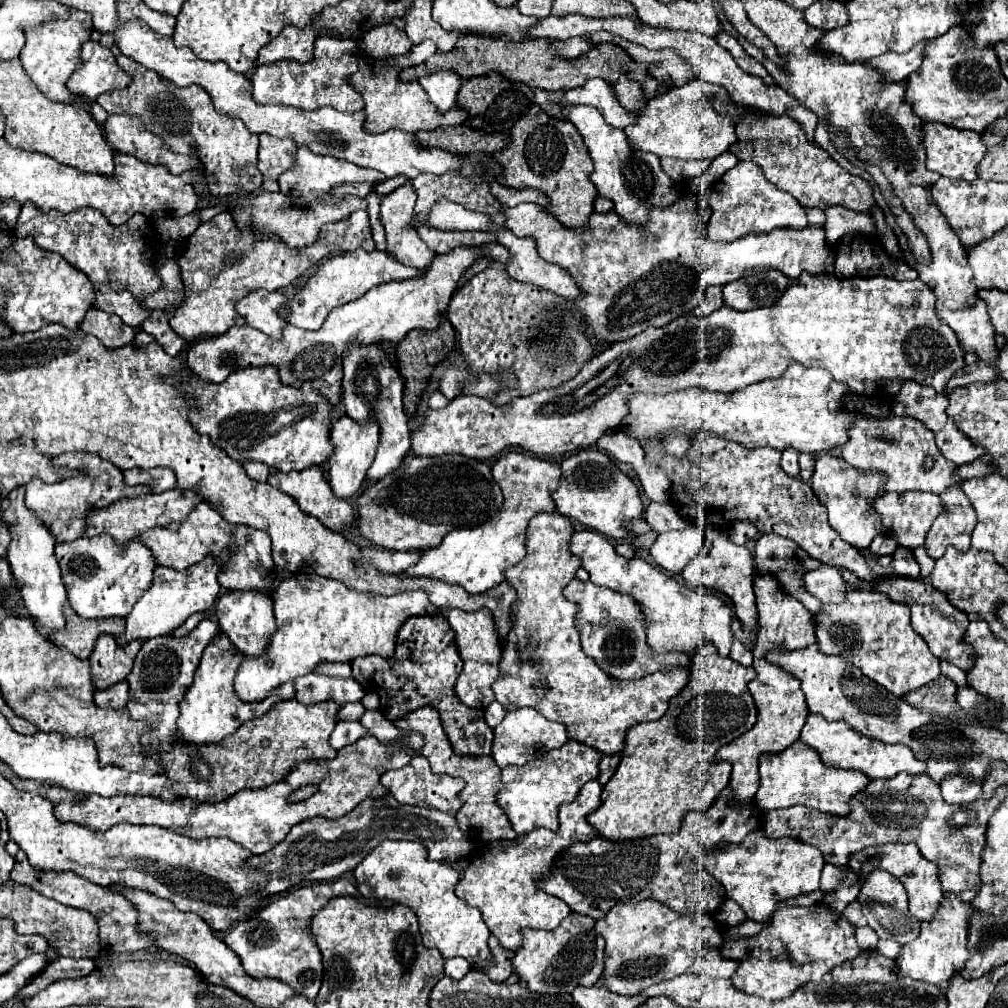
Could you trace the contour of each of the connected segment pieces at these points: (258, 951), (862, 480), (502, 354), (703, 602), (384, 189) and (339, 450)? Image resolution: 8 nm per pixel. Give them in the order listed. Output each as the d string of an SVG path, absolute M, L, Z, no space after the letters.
M346 878L322 884L310 884L270 902L270 906L264 906L256 914L256 918L240 922L236 928L232 928L226 934L224 942L228 948L236 952L246 974L250 974L252 978L278 978L286 982L292 990L296 990L296 994L304 994L310 1002L314 1002L322 984L322 958L316 940L312 936L310 922L314 914L322 910L336 896L354 896L356 900L370 906L382 904L378 900L360 896L356 886Z
M818 452L816 454L816 468L812 474L812 490L818 500L828 508L830 526L852 546L858 550L866 550L876 534L882 532L882 522L876 510L870 506L872 494L880 494L880 482L872 484L868 478L882 478L882 474L858 474L858 470L850 470L840 456L828 456Z
M498 266L476 274L452 296L448 320L460 334L460 350L468 368L474 370L474 374L512 368L520 380L518 390L502 392L494 404L504 404L512 396L530 396L538 390L558 386L558 382L572 378L584 362L592 358L594 348L584 336L580 322L572 314L564 314L564 320L554 314L558 302L562 302L560 296L534 284L518 282Z
M578 530L570 538L570 554L580 558L582 568L590 574L590 580L598 586L606 586L610 590L634 596L644 616L648 618L648 644L656 652L690 652L710 640L716 644L722 656L728 656L732 648L732 608L718 594L702 594L696 588L684 586L674 578L668 578L664 572L644 562L642 558L622 558L616 554L612 542L592 530Z
M406 176L388 178L388 180L384 180L384 182L378 182L378 184L374 184L374 192L378 192L378 194L390 194L390 192L394 192L396 188L404 186L406 182L408 182L408 178L406 178Z
M344 416L332 426L330 438L332 438L334 454L328 460L328 482L336 498L348 500L360 490L366 470L372 466L378 448L378 426L374 426L374 422L370 426L358 426L358 422Z

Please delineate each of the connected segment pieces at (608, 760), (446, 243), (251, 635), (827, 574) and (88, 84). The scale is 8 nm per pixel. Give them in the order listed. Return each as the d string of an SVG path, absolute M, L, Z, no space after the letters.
M604 754L602 760L600 760L600 776L598 776L598 782L604 786L608 782L608 778L614 774L616 766L620 762L620 754Z
M424 226L422 230L418 230L418 234L420 234L420 238L422 238L422 240L424 240L436 254L452 252L454 248L460 248L460 246L480 246L480 244L494 242L494 234L486 234L486 232L458 234L458 232L430 230L428 226Z
M232 590L232 592L222 594L216 604L216 616L218 616L222 634L226 634L230 642L242 654L248 654L248 656L260 656L276 630L272 600L268 594L256 592L256 590Z
M820 566L804 574L804 588L820 602L842 602L846 594L846 582L840 576L840 570L834 566Z
M88 40L82 44L80 64L68 80L68 90L86 100L96 100L100 94L126 88L130 76L116 64L116 58L108 48L102 48L98 42Z

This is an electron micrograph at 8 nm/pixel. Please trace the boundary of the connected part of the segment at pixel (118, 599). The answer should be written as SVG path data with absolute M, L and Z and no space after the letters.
M108 534L56 544L56 560L62 570L68 602L82 618L122 618L130 614L134 602L142 596L142 590L150 586L152 570L156 566L150 550L146 550L140 540L134 538L128 540L126 546L118 546Z

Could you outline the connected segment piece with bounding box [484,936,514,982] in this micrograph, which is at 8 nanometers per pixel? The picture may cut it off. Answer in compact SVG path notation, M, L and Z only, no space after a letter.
M490 936L488 946L490 946L490 952L492 952L492 960L484 970L494 982L504 982L512 974L512 958L514 958L514 954L510 954L510 950L502 948L500 942L494 936Z

